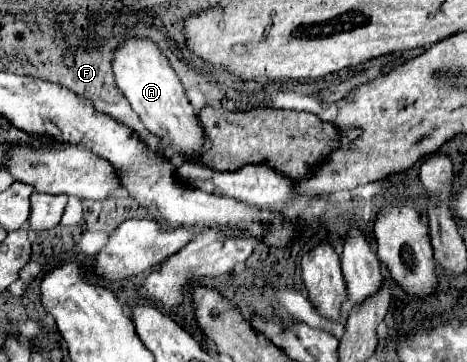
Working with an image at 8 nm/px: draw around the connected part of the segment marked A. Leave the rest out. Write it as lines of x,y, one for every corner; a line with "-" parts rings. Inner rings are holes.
144,37
128,39
114,53
112,69
114,69
118,89
124,93
124,97
128,99
132,109
140,115
146,129
152,135
160,137
164,143
174,145
180,153
184,153
188,157
190,163
202,163
200,157
206,151
204,149
206,135
198,121
198,113
186,99
186,93
184,93
184,87
182,87
178,75
168,65
168,59
162,55
162,51
156,47
156,43
150,39
144,39

